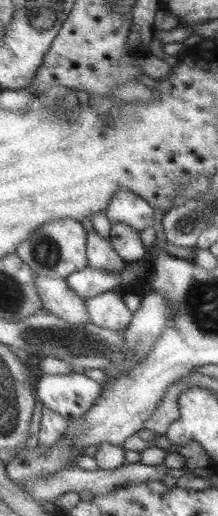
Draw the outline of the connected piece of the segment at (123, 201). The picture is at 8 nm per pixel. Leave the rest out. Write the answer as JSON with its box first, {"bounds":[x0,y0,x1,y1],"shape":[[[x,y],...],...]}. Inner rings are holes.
{"bounds":[104,191,154,233],"shape":[[[115,191],[104,210],[110,225],[125,224],[138,233],[151,227],[154,220],[154,208],[131,191]]]}

